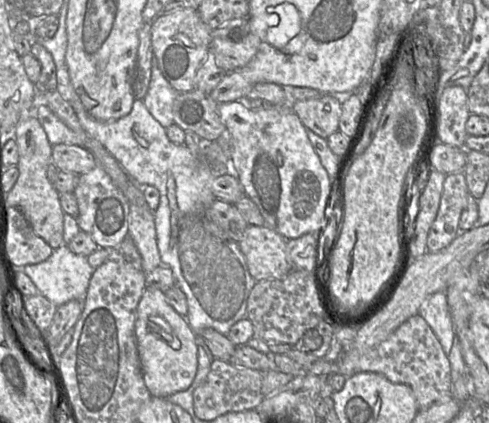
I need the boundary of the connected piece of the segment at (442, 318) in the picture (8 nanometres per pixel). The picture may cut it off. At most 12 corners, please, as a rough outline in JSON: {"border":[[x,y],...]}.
{"border":[[445,291],[429,296],[418,314],[448,355],[455,333]]}

